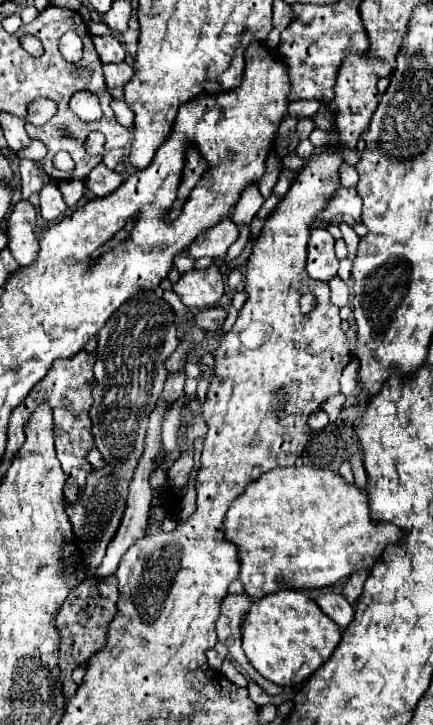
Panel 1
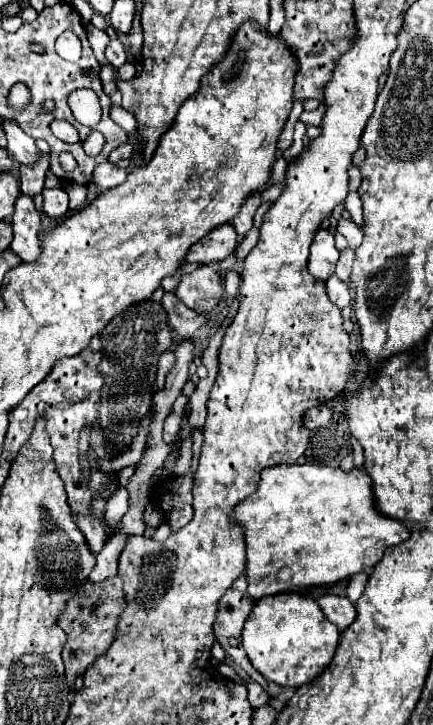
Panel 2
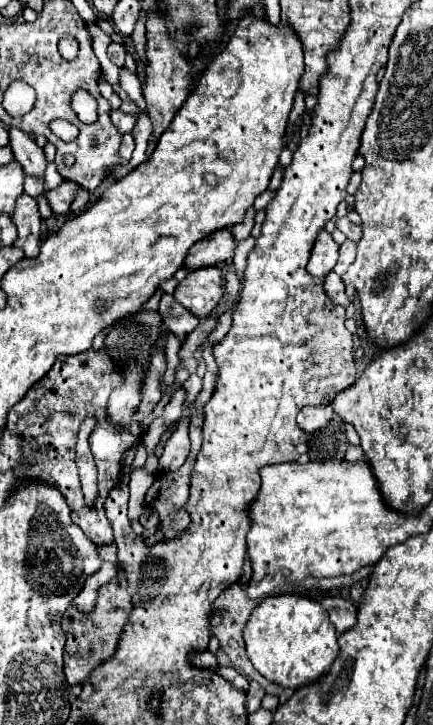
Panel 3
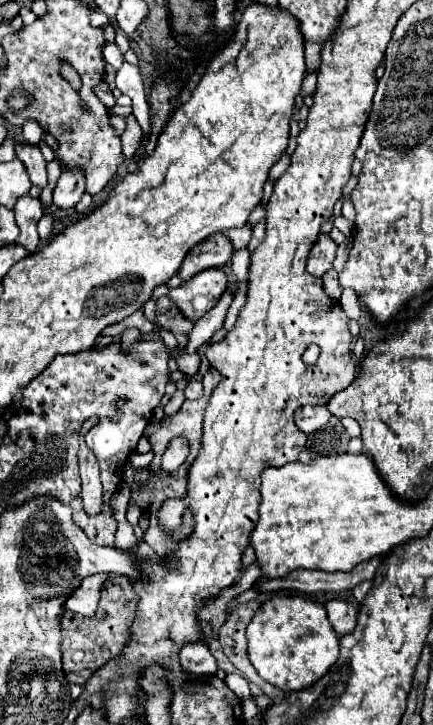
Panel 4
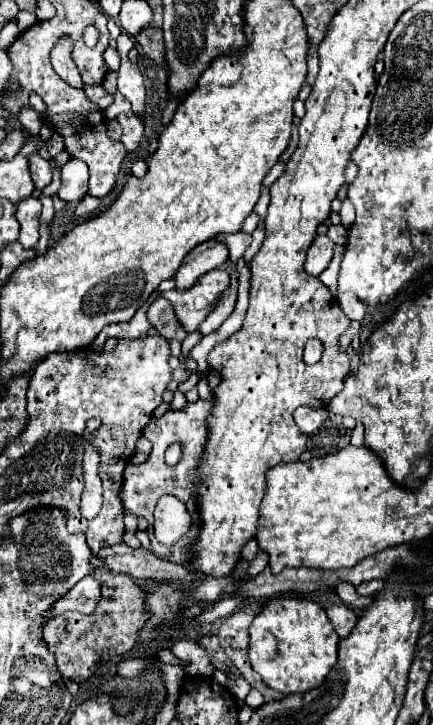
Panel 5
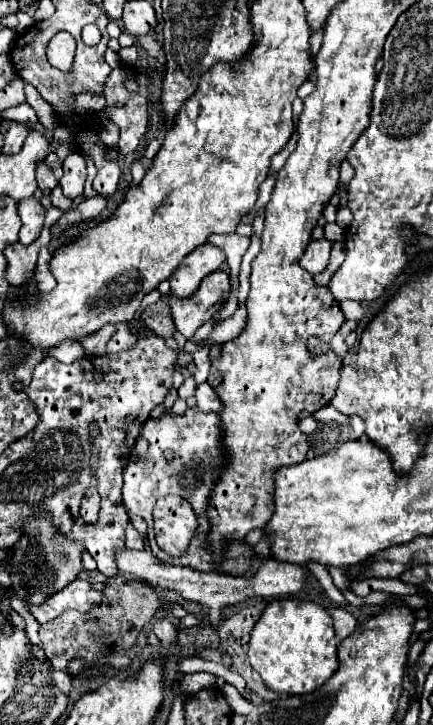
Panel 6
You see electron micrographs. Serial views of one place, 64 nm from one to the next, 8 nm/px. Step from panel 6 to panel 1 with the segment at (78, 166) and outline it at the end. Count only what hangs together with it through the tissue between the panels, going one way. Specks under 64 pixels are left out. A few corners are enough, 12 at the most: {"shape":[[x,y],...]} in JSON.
{"shape":[[54,182],[40,190],[40,216],[56,220],[66,202]]}

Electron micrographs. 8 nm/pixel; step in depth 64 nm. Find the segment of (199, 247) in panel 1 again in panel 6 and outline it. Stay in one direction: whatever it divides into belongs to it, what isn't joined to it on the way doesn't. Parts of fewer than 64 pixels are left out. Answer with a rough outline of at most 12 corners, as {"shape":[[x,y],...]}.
{"shape":[[202,244],[168,280],[176,298],[192,296],[202,278],[218,270],[226,254]]}

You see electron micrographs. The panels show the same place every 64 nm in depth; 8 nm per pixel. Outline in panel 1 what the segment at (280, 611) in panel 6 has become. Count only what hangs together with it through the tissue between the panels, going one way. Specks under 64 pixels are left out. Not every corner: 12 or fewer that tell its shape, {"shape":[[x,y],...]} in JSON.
{"shape":[[302,592],[252,602],[250,664],[280,686],[308,680],[340,628]]}

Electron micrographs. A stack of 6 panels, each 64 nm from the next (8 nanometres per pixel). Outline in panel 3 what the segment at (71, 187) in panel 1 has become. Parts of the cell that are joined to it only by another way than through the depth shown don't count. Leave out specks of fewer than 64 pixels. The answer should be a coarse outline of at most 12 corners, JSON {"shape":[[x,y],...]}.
{"shape":[[78,188],[70,210],[80,212],[88,204],[88,190]]}

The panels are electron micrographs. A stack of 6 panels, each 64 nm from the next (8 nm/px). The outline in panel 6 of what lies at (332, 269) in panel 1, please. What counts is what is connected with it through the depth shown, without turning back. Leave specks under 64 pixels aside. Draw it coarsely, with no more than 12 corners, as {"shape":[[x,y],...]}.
{"shape":[[312,240],[300,266],[312,276],[328,266],[332,242]]}

